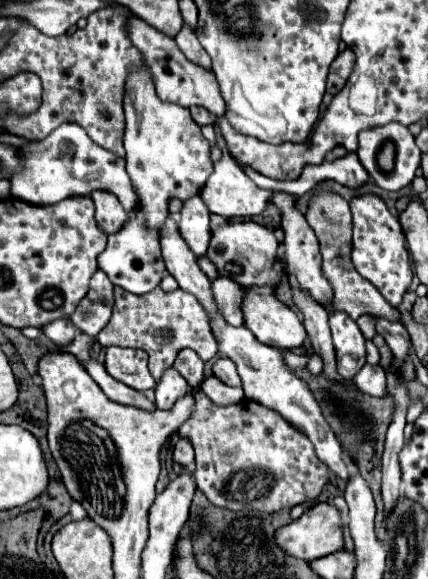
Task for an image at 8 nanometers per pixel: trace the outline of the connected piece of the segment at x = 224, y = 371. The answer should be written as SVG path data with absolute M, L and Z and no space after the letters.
M218 358L218 360L214 362L212 370L214 370L214 376L216 376L218 380L222 380L224 384L228 384L228 386L240 386L240 376L238 376L236 366L232 364L232 360L228 360L228 358Z

